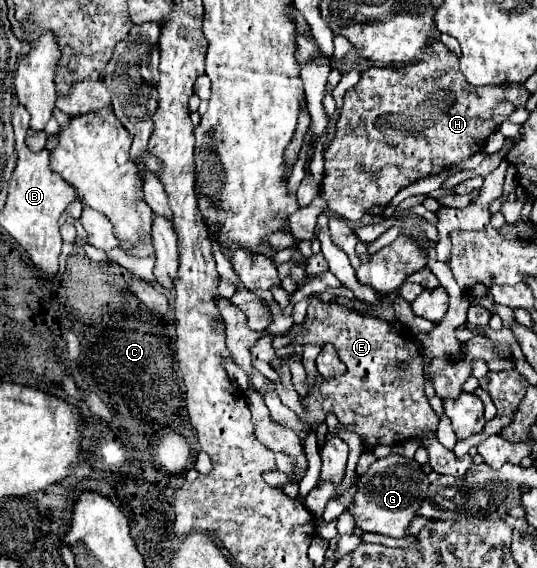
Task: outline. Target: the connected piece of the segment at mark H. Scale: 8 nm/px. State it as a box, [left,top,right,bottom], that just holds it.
[319,40,515,222]

